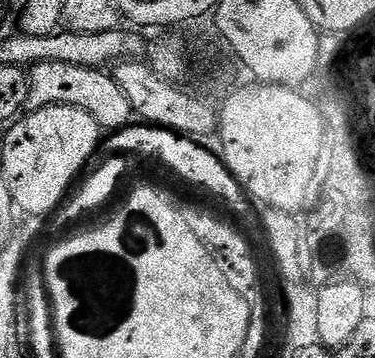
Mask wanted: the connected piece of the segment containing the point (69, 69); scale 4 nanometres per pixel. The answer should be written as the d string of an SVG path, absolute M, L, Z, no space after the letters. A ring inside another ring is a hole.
M43 62L32 65L27 72L29 78L30 109L47 106L75 106L79 110L87 110L91 118L105 130L124 128L134 115L133 107L127 102L127 94L119 90L108 71L83 66L71 66L63 62Z

